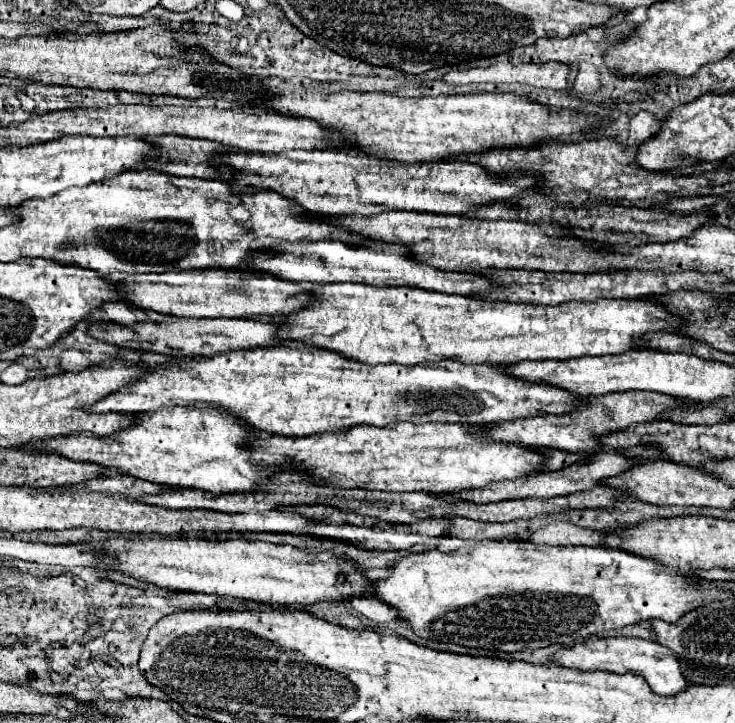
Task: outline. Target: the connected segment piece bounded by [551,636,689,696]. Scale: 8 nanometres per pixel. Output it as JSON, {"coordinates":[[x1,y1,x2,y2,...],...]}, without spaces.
{"coordinates":[[597,638,597,640,587,640,587,642,579,642,571,648,559,650,551,656,553,664,565,666,565,668,577,668,577,670,603,670,603,672,615,672,615,674,625,674,625,672,633,672,633,674,641,674,647,684,661,696,673,696,677,692,681,692,685,686,689,686,689,682,683,678,681,668,679,668,679,660,675,658,675,654,653,642,653,640,641,640,641,638]]}

